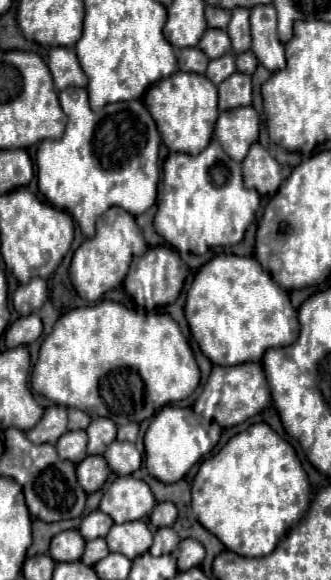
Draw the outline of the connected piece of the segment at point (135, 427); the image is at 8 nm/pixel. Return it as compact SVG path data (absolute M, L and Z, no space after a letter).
M131 422L131 424L125 424L125 426L119 426L117 428L117 440L127 440L127 442L135 442L137 438L137 432L139 432L139 424Z

